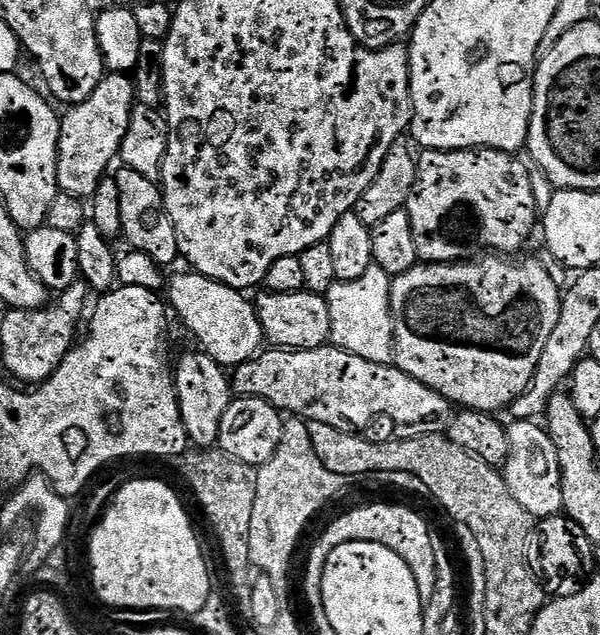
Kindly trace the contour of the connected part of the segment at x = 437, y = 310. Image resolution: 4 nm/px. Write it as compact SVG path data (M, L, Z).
M491 252L486 256L475 256L461 262L428 262L409 268L409 272L404 274L394 275L391 279L391 319L395 325L394 365L404 370L409 376L416 378L421 384L445 396L448 402L456 407L484 412L506 411L511 403L518 400L529 388L537 364L541 360L541 352L545 352L545 344L549 344L549 336L559 319L561 301L561 290L550 279L550 269L547 266L543 267L541 263L534 262L531 258L525 259L524 262L511 261L515 260Z

